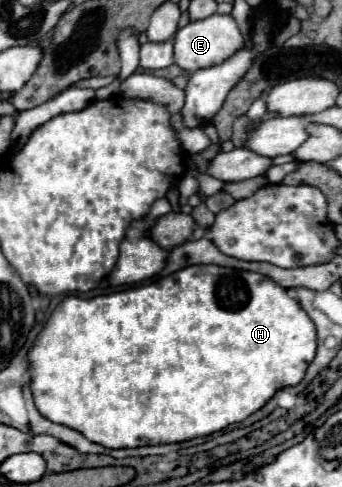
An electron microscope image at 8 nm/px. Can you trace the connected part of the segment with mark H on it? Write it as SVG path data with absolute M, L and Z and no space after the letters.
M189 265L185 269L179 269L177 273L159 277L157 281L143 287L133 287L111 295L99 295L93 299L81 299L77 295L65 297L51 313L43 331L37 335L33 347L29 347L27 351L27 363L31 373L29 387L33 393L33 401L45 419L77 429L79 433L89 437L89 441L105 445L109 449L179 443L195 437L207 437L225 429L231 423L239 423L257 409L261 409L275 395L277 389L297 385L305 377L305 369L309 367L309 361L313 361L315 349L317 335L309 315L293 297L287 295L283 287L273 285L273 281L269 281L265 275L227 269L219 265Z

